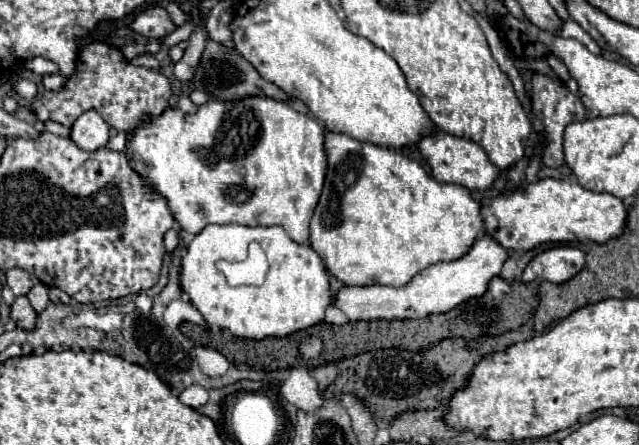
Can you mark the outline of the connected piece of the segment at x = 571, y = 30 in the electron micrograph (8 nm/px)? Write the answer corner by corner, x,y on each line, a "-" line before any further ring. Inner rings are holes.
568,19
568,21
562,23
562,27
558,29
558,35
560,35
560,37
574,37
574,39
578,39
580,43
584,43
590,51
600,53
600,47
594,43
594,39
592,39
576,21
572,21
572,19

